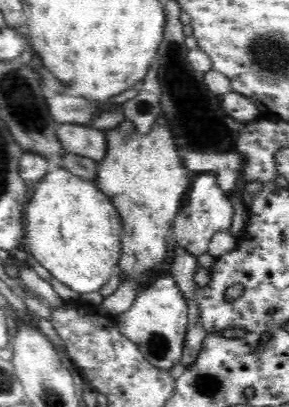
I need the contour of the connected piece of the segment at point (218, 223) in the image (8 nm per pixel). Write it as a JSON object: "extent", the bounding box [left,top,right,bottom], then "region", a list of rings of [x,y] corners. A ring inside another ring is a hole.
{"extent":[173,173,234,256],"region":[[[198,173],[191,185],[188,205],[181,208],[173,221],[174,246],[182,246],[186,252],[196,256],[206,253],[215,233],[230,229],[232,217],[234,209],[229,197],[217,183],[217,178],[208,173]]]}

